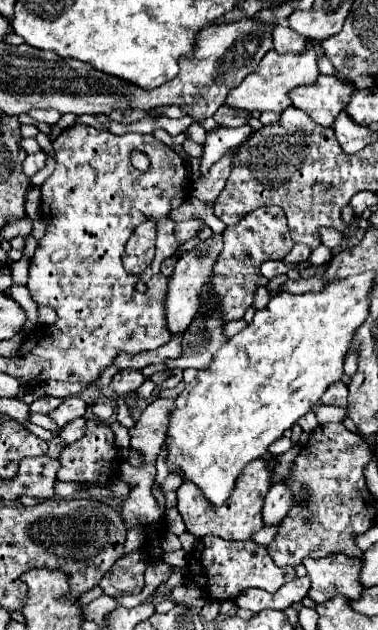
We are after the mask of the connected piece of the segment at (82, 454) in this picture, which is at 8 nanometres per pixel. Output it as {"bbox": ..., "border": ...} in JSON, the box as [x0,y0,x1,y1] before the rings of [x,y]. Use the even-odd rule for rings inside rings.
{"bbox":[58,420,118,482],"border":[[[88,420],[86,434],[84,438],[76,440],[68,448],[62,450],[60,454],[60,470],[58,470],[58,480],[62,482],[110,482],[110,478],[118,472],[118,452],[112,446],[114,434],[106,422],[100,420]]]}

